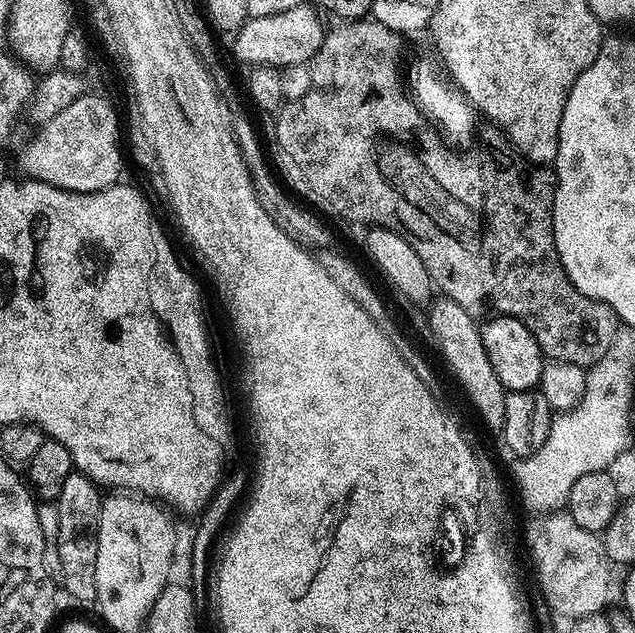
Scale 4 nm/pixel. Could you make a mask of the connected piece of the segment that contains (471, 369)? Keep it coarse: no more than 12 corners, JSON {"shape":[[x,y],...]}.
{"shape":[[450,299],[428,311],[452,374],[494,433],[508,394],[475,316]]}

